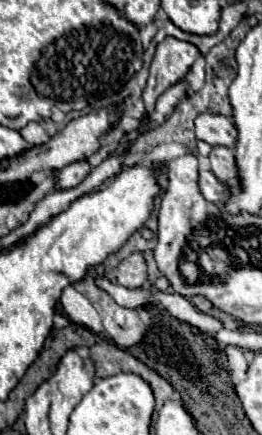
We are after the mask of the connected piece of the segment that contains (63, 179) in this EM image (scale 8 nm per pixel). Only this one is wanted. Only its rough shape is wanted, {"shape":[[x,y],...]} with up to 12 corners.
{"shape":[[87,161],[61,169],[57,189],[77,187],[89,173]]}

